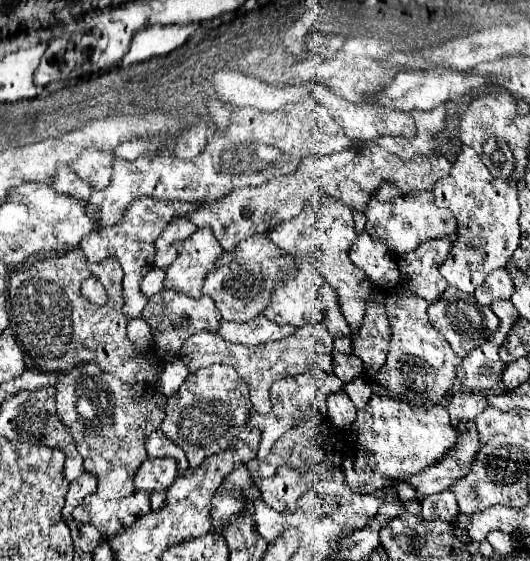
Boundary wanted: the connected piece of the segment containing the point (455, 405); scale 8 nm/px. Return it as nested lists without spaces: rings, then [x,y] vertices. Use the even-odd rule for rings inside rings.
[[[458,391],[448,405],[452,425],[458,425],[460,419],[474,421],[484,409],[486,409],[484,393],[468,393],[468,391]]]

